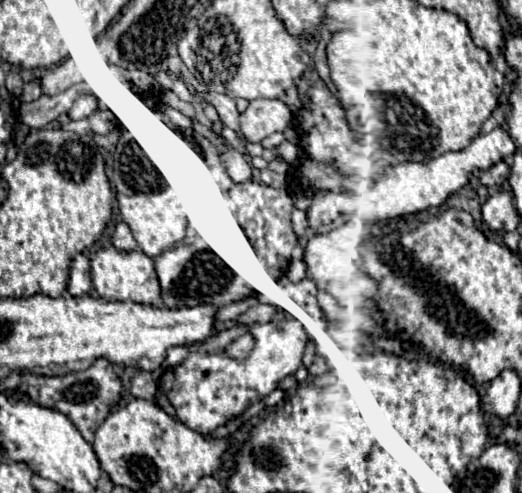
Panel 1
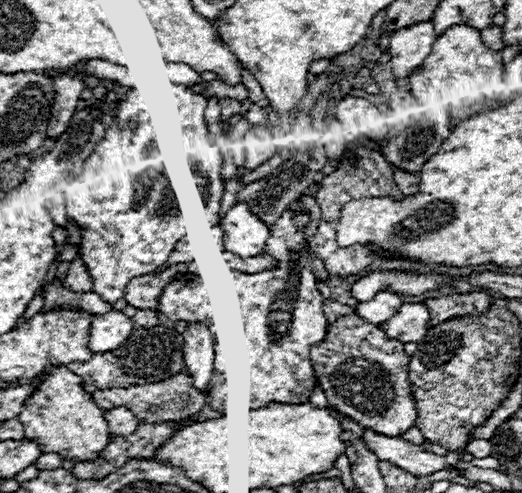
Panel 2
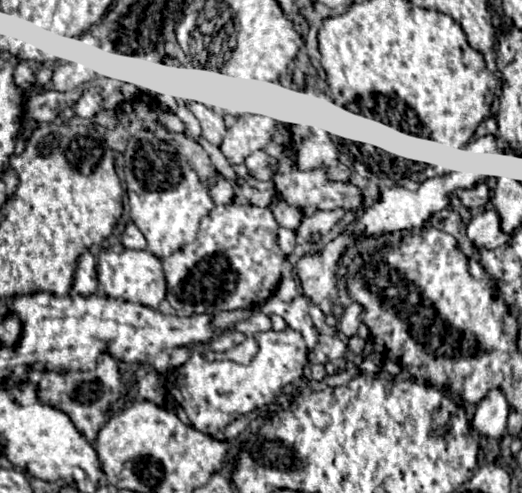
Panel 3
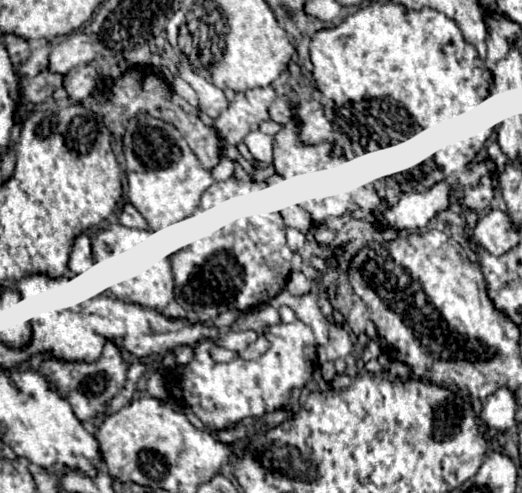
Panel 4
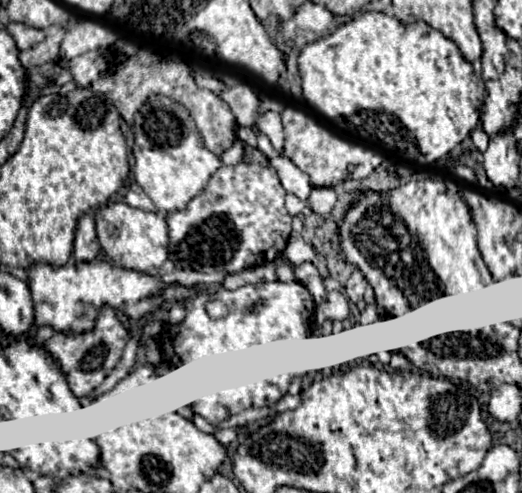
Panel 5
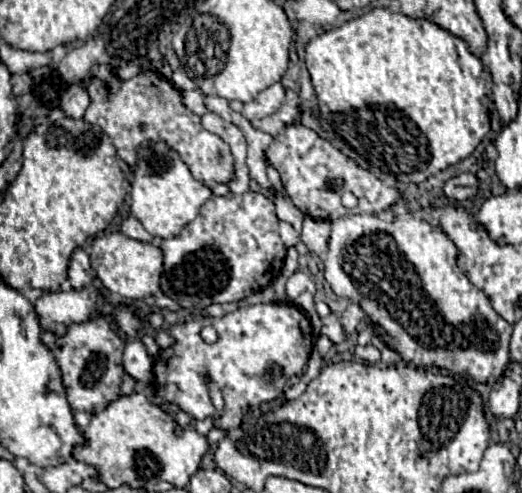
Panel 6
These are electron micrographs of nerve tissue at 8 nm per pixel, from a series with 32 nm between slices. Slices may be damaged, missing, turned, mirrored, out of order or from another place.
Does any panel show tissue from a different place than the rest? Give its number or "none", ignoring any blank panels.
2

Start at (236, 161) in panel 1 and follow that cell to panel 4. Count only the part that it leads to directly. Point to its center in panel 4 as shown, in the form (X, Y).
(224, 171)

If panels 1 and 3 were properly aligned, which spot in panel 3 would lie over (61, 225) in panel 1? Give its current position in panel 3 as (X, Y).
(70, 219)

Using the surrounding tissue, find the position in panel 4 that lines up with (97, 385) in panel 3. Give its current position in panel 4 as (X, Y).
(103, 380)

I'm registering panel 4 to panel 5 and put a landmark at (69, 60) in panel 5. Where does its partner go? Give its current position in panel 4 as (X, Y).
(59, 74)

